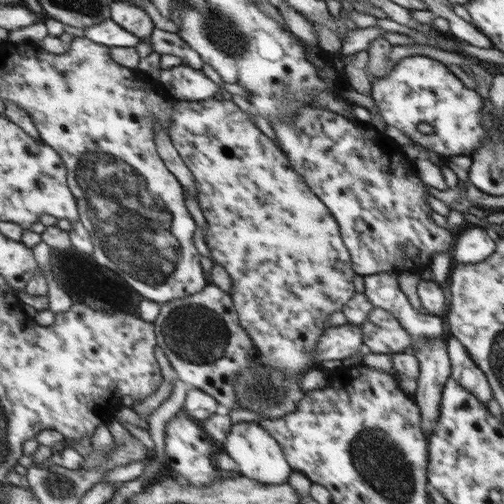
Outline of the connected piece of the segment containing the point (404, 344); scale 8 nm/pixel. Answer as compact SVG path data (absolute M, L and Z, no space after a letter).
M374 307L360 327L365 351L369 353L392 355L411 347L411 334L391 311Z

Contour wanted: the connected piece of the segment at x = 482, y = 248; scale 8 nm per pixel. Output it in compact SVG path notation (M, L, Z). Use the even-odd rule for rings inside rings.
M468 226L460 232L453 246L454 263L476 264L484 262L497 249L497 242L478 226Z

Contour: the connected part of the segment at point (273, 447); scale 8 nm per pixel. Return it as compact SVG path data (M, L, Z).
M262 421L236 423L223 449L238 461L241 475L259 480L264 484L287 484L291 482L291 476L296 471L287 459L280 441L272 431L262 425Z

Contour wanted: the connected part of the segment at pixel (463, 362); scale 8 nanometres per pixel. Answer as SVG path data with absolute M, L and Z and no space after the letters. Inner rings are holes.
M448 337L446 341L447 352L451 360L451 377L487 406L488 401L493 398L493 390L487 381L487 376L470 358L456 337Z

